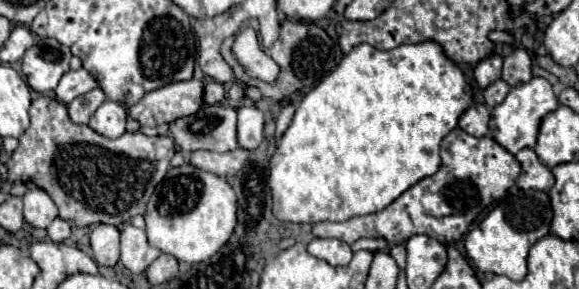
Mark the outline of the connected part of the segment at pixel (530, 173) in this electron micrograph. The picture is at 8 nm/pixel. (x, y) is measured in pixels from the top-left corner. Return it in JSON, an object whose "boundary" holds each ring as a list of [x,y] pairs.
{"boundary":[[[521,149],[517,155],[517,161],[521,163],[521,175],[517,179],[517,185],[521,189],[537,189],[537,191],[549,191],[555,183],[549,167],[545,167],[533,149]]]}

